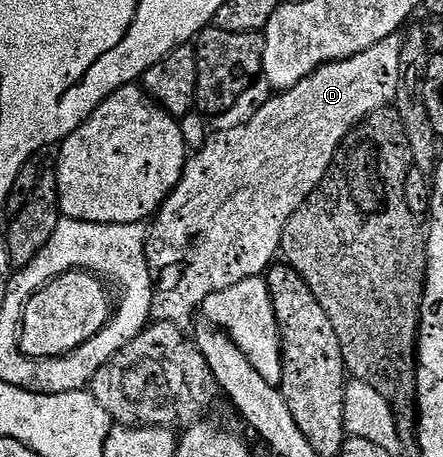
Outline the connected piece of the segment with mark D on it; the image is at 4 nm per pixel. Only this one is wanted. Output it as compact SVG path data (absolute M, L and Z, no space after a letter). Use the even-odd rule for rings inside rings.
M397 36L387 40L379 40L379 44L367 48L355 56L344 58L341 62L329 62L326 66L320 66L310 78L305 78L289 90L272 97L269 103L264 104L263 108L259 109L257 116L251 116L251 120L246 126L213 132L213 135L209 138L209 143L194 158L192 155L186 161L185 173L181 176L181 183L165 199L160 210L157 211L152 219L151 225L153 227L150 225L147 230L147 249L149 251L150 267L154 271L159 272L159 274L161 270L162 276L165 277L166 294L158 293L153 299L153 309L160 321L185 324L185 321L196 310L198 313L199 307L204 303L207 296L211 296L211 292L222 290L223 288L231 288L231 284L237 284L239 280L247 280L248 278L264 275L269 267L274 265L281 249L281 237L283 236L283 228L287 224L287 220L309 199L310 194L320 186L325 178L325 174L329 171L329 165L333 162L333 157L336 156L337 150L341 146L341 141L367 115L373 114L377 110L386 109L396 99L399 80L401 79L401 43L402 39Z

